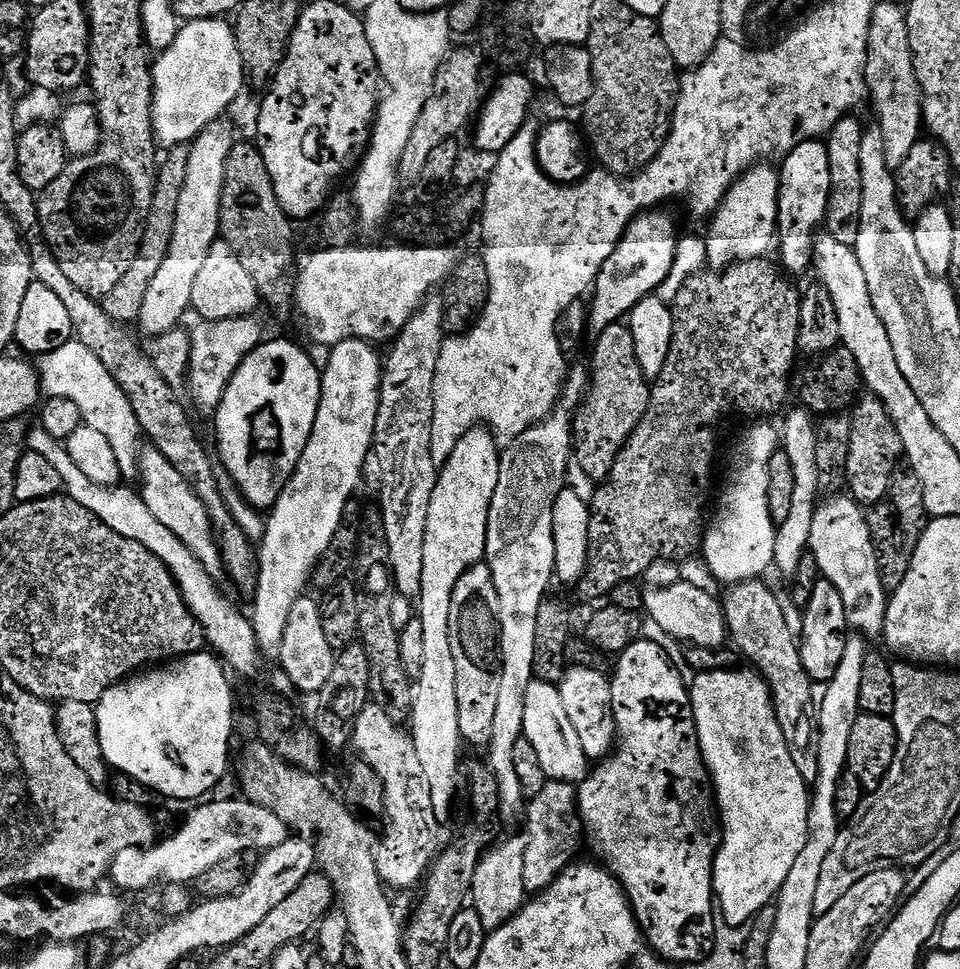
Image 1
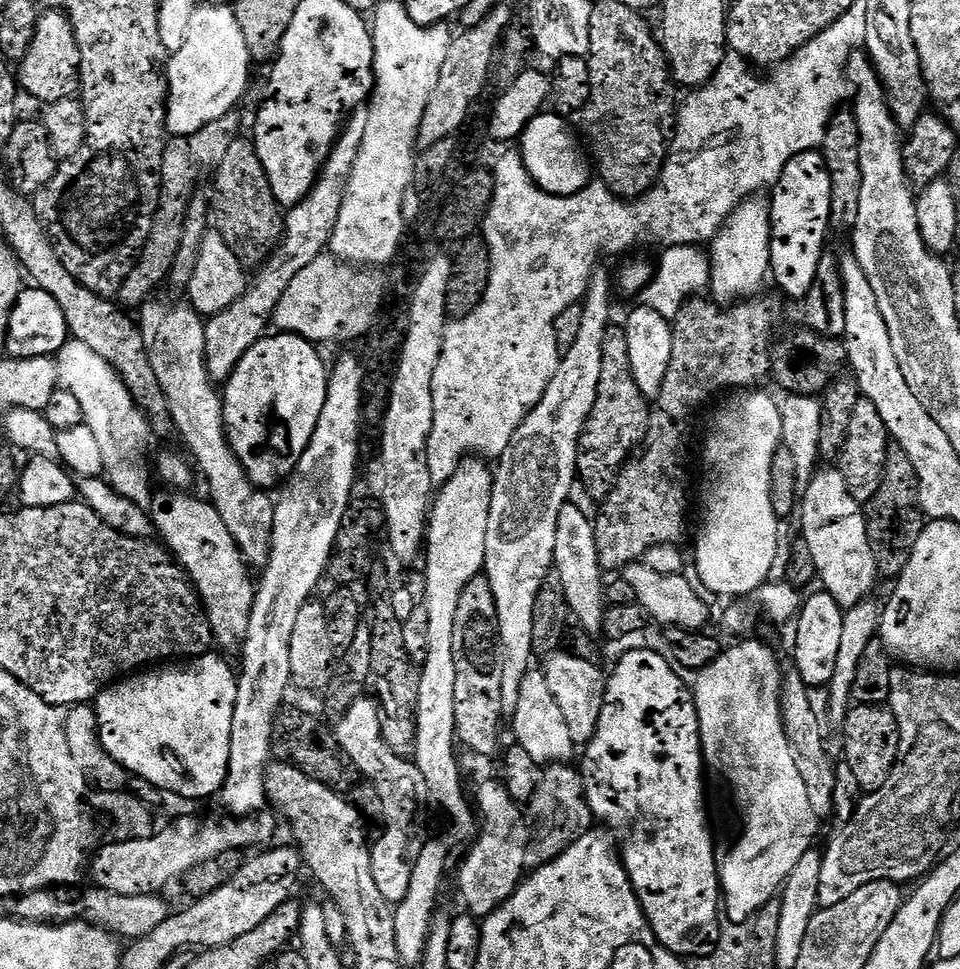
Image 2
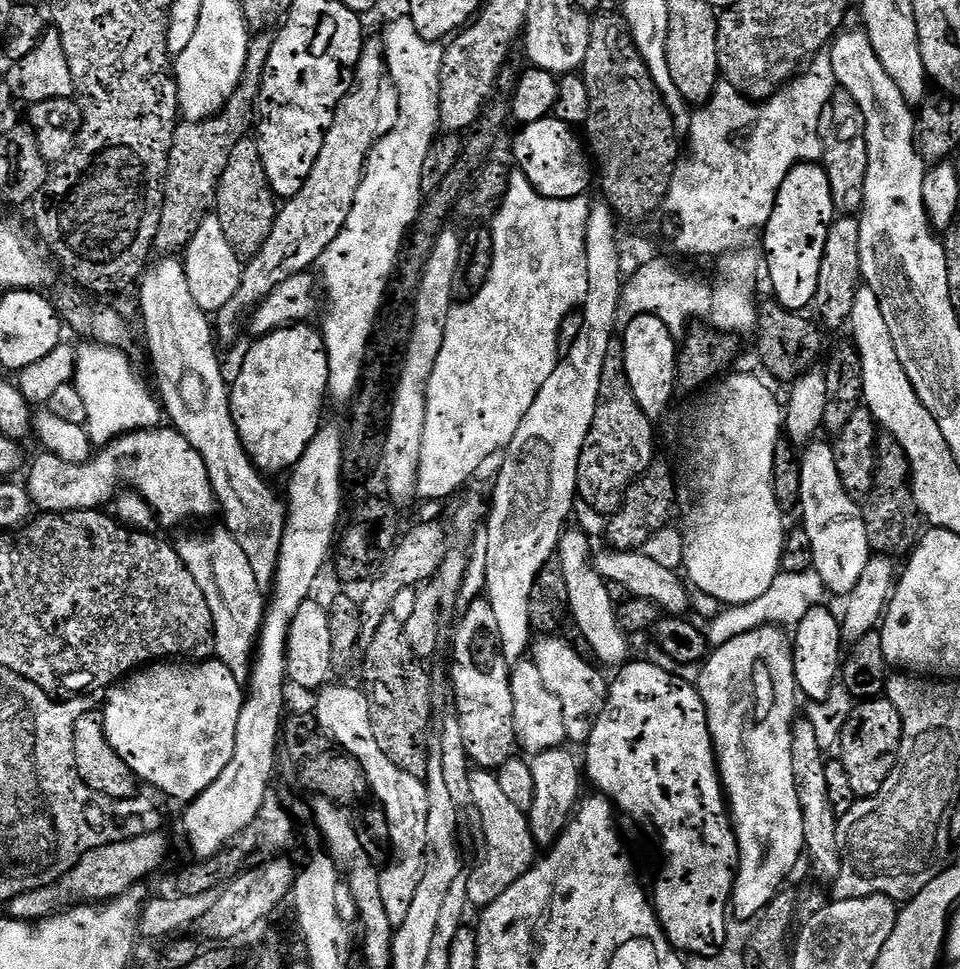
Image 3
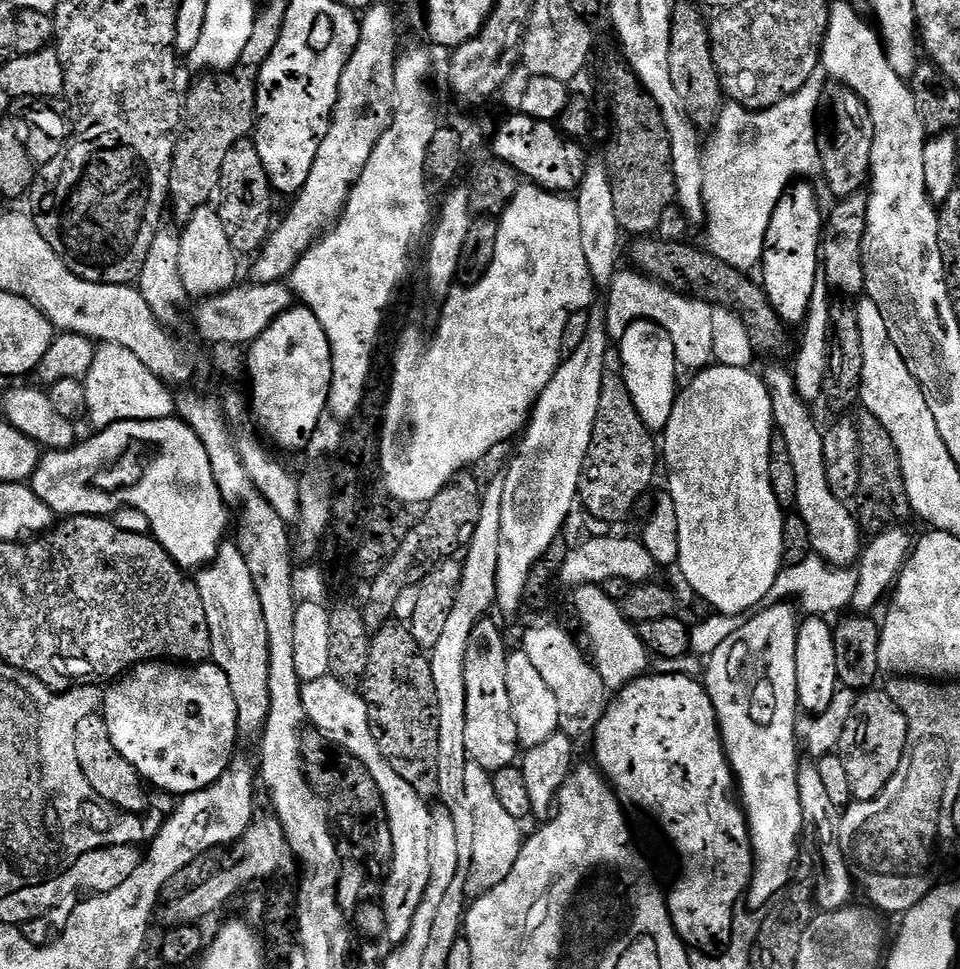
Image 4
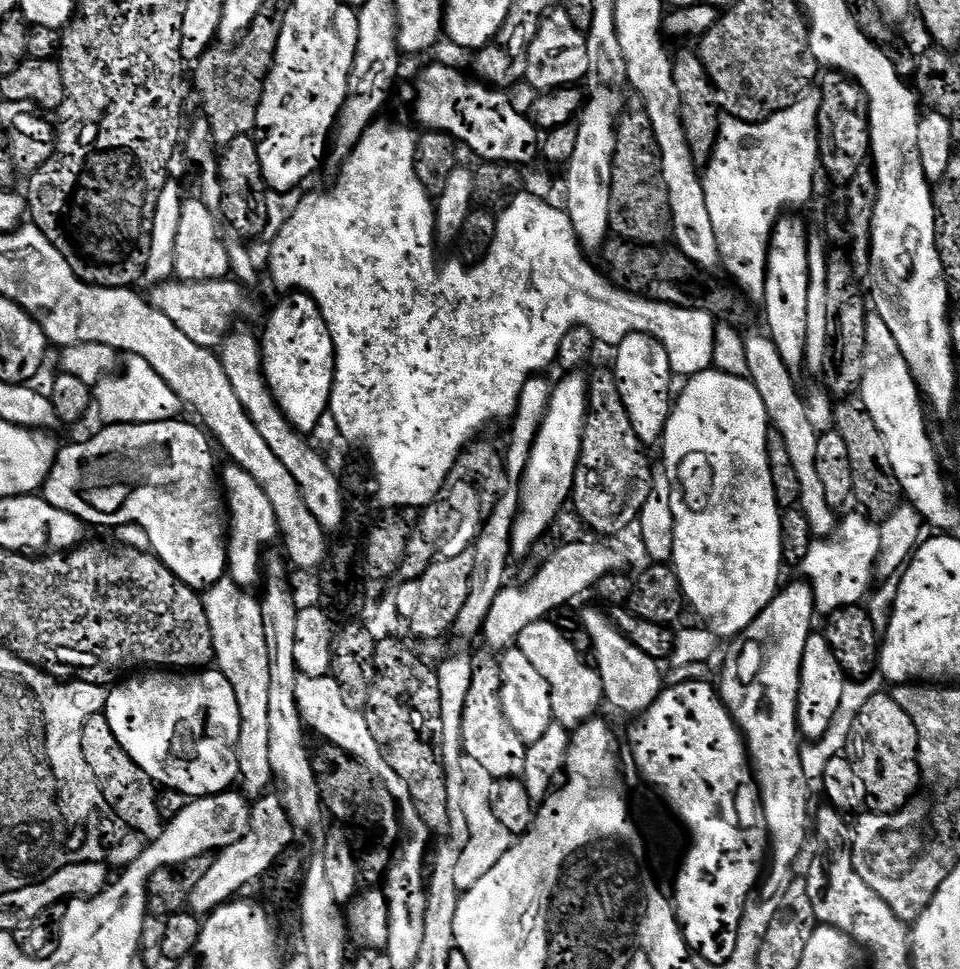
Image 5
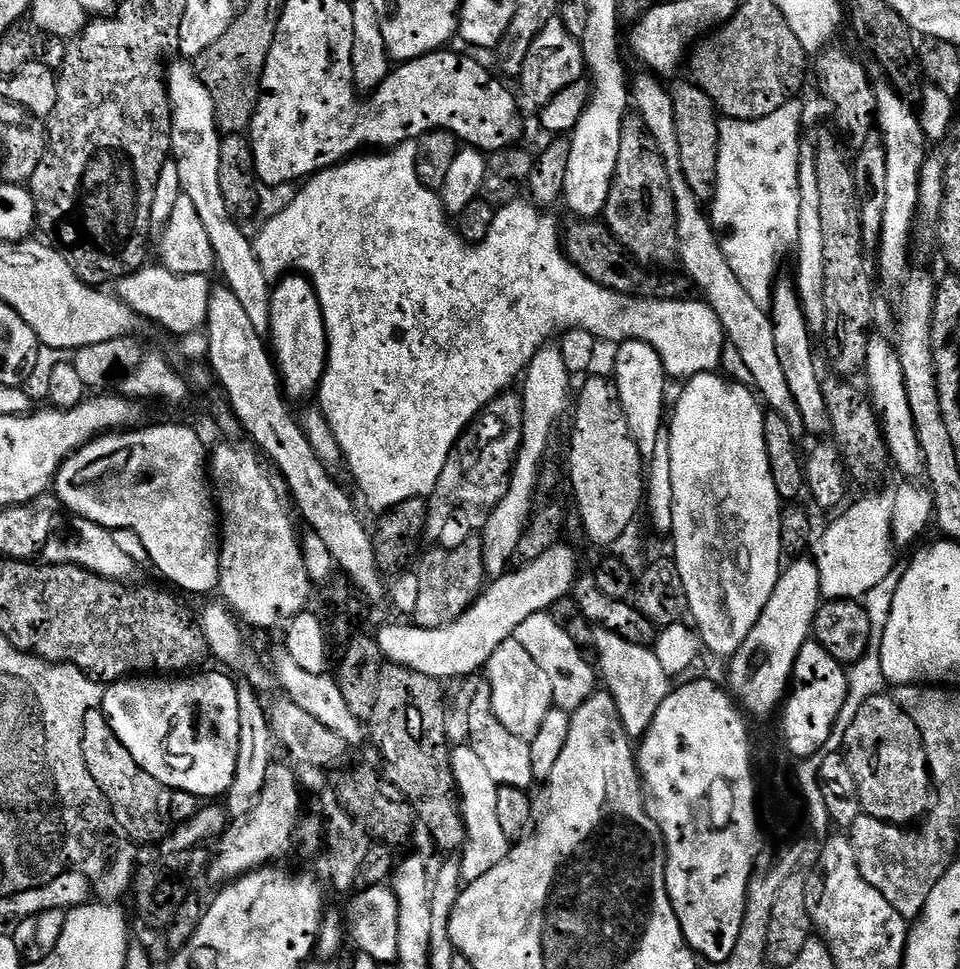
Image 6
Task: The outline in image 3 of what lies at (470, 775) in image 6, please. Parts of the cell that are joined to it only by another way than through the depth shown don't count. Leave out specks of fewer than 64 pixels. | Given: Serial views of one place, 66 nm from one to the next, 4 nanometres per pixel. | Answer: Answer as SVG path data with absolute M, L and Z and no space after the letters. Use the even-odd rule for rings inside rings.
M473 771L469 778L469 790L472 806L477 808L481 819L478 832L484 835L484 845L480 848L480 861L476 869L467 873L468 902L475 907L477 904L477 909L483 910L510 886L514 886L518 878L528 873L538 856L537 841L532 835L529 817L506 799L505 792L498 786L495 771Z

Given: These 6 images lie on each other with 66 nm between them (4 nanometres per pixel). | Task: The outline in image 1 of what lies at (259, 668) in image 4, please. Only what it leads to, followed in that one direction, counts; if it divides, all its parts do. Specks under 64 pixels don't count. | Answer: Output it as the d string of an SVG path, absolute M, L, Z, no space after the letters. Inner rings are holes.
M144 446L140 449L140 474L138 477L138 491L150 509L150 514L162 522L162 526L169 528L171 533L182 538L186 546L202 562L202 566L213 578L219 577L224 572L224 563L220 557L220 544L216 540L216 533L210 522L210 514L206 514L206 506L194 494L190 482L170 466L166 454L156 448Z

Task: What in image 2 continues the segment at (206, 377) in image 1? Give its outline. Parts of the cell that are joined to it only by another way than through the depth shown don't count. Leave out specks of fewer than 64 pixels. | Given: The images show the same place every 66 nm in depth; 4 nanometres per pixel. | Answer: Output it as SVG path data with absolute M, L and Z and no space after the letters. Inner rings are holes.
M356 110L347 117L339 138L336 139L332 153L328 156L316 184L310 190L308 197L293 208L287 209L284 216L284 235L280 243L264 261L262 267L251 277L245 292L216 316L207 317L204 325L206 336L206 366L208 376L214 382L227 381L235 372L238 362L250 350L263 340L272 324L272 315L290 282L300 271L306 270L314 258L325 255L326 249L332 243L332 235L342 210L344 195L348 189L352 167L358 162L362 150L362 140L366 134L368 112Z

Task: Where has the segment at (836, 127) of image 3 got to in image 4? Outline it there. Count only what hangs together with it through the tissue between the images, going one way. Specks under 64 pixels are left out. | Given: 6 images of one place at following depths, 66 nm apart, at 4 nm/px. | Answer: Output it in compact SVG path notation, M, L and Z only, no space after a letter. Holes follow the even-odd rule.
M829 83L822 97L816 145L820 151L820 172L836 198L854 195L869 183L872 163L872 123L870 110L854 90L844 84Z

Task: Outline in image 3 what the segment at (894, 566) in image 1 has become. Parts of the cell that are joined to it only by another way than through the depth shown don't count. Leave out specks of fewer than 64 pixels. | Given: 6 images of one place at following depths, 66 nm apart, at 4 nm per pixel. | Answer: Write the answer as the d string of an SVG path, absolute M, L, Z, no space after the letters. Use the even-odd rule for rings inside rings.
M877 435L876 473L870 494L862 504L866 538L873 553L889 558L903 557L911 553L921 535L922 517L912 493L912 463L908 461L906 450L892 436Z

